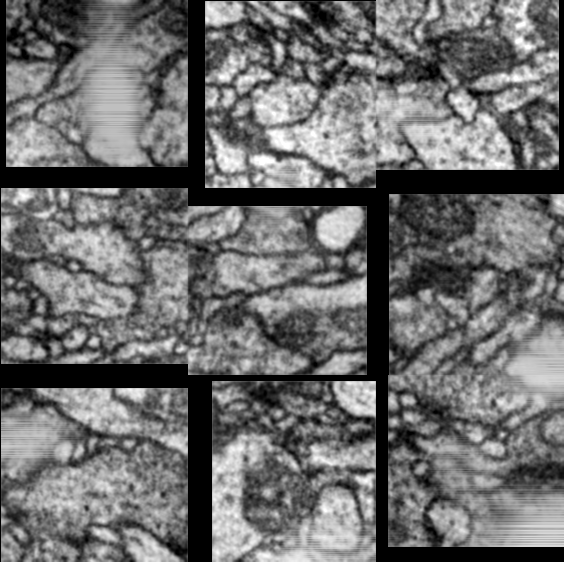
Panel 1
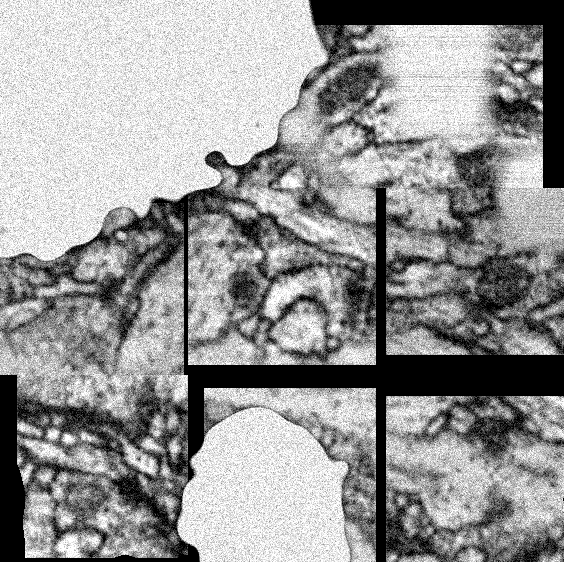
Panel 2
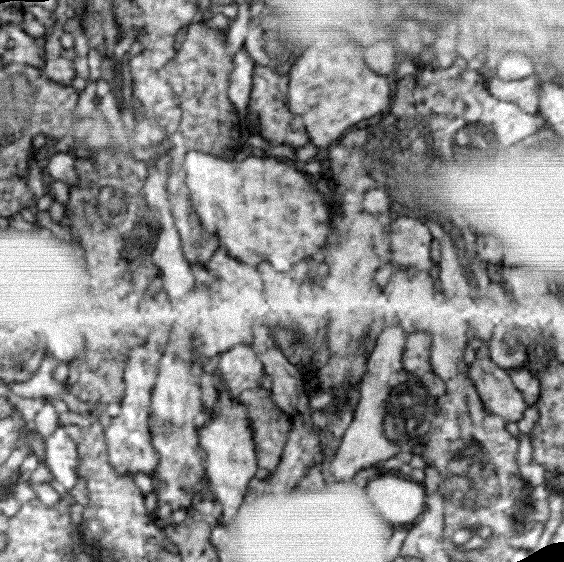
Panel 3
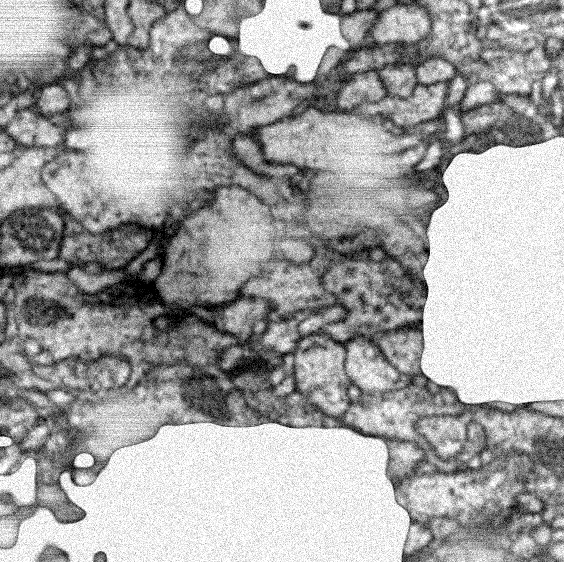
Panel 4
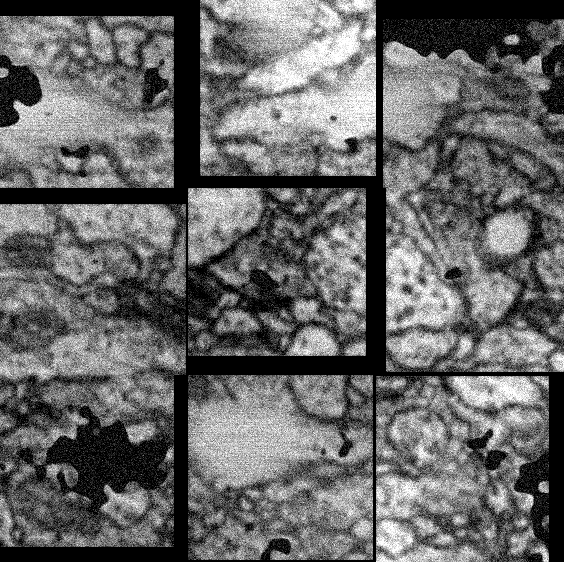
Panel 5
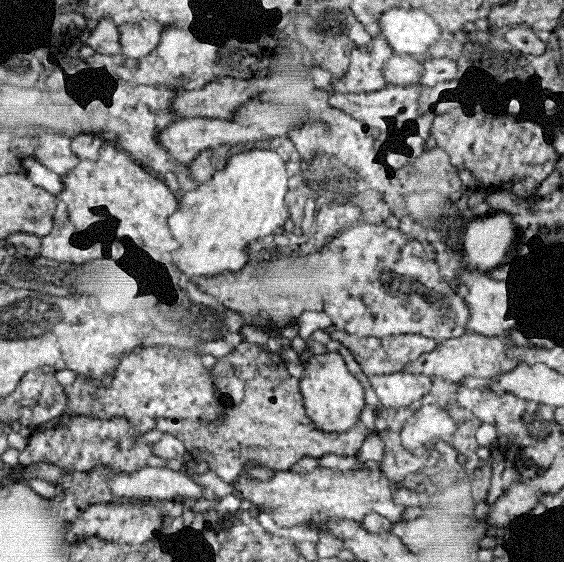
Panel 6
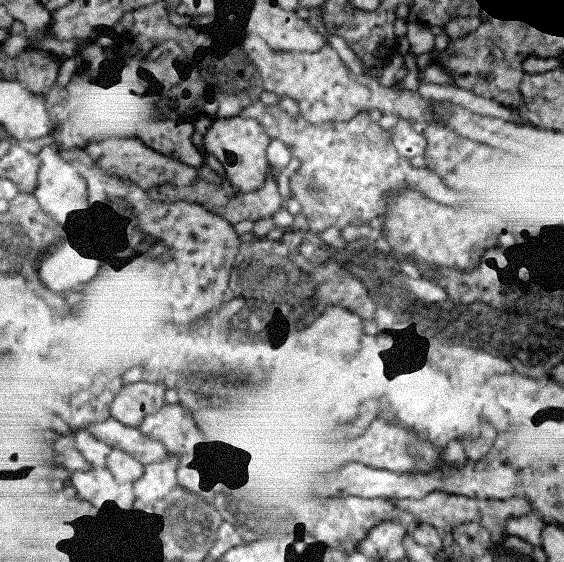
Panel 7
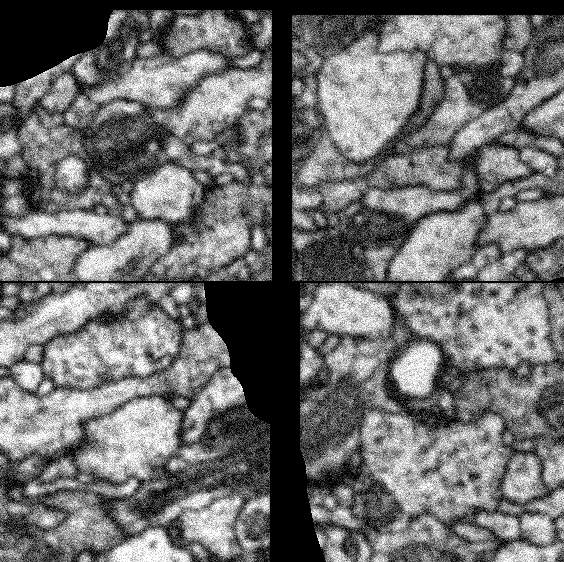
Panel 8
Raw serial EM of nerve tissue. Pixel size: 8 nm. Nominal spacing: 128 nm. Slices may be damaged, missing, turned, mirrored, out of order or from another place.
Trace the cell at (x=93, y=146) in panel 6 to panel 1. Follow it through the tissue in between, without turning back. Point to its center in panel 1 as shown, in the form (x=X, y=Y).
(x=464, y=103)

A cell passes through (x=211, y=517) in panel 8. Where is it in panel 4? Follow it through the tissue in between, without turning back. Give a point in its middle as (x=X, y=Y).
(x=78, y=246)

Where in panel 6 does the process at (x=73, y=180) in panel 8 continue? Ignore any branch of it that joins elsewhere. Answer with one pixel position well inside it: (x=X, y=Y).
(x=433, y=480)

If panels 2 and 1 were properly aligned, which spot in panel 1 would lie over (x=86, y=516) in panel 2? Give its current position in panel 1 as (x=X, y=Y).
(x=444, y=503)

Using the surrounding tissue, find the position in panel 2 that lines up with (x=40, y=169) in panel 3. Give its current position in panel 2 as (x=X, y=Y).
(x=154, y=484)

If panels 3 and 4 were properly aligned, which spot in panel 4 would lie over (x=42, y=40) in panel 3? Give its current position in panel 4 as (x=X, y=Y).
(x=0, y=458)

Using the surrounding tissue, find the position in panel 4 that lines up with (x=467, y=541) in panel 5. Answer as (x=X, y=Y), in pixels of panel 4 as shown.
(x=482, y=540)

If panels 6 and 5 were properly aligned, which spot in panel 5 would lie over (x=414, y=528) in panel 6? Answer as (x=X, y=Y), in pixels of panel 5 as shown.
(x=395, y=531)

